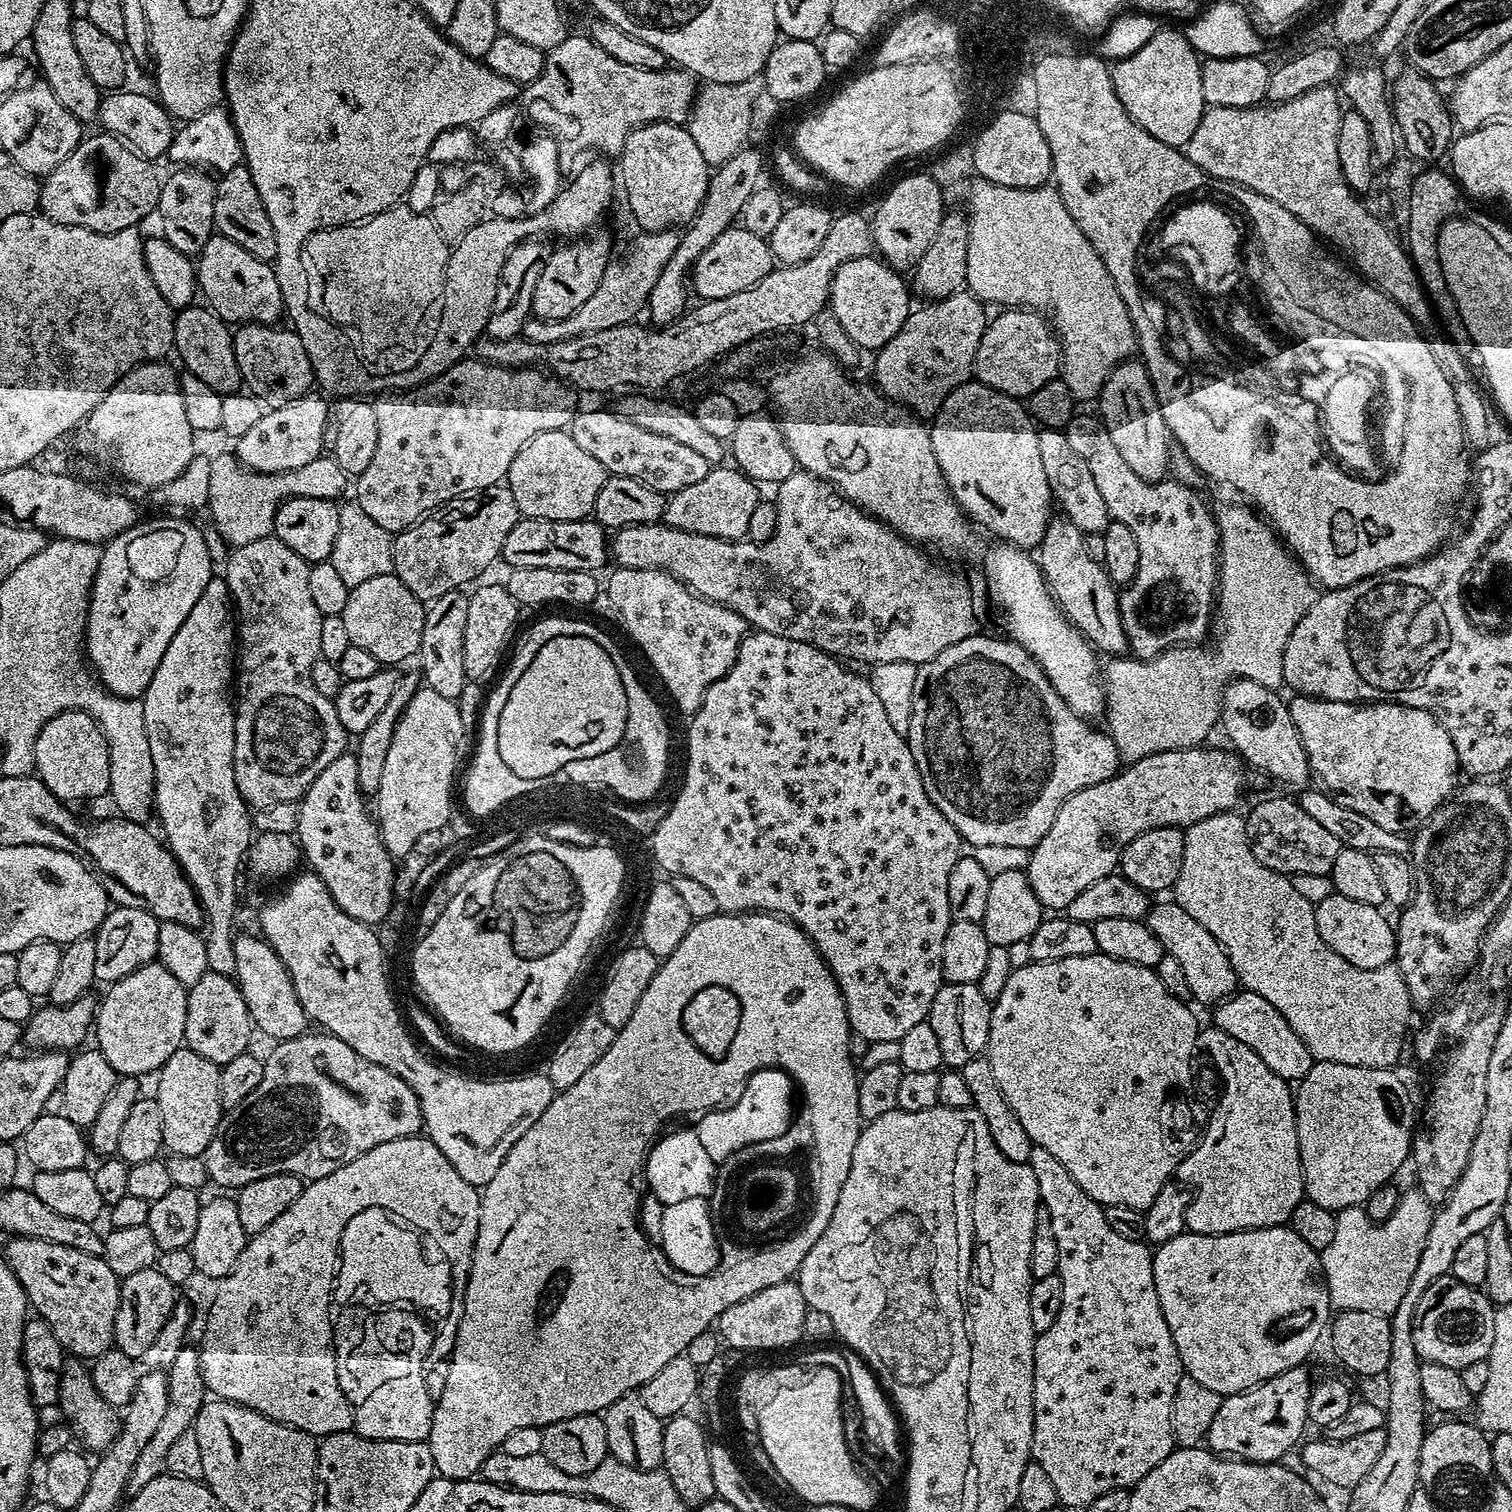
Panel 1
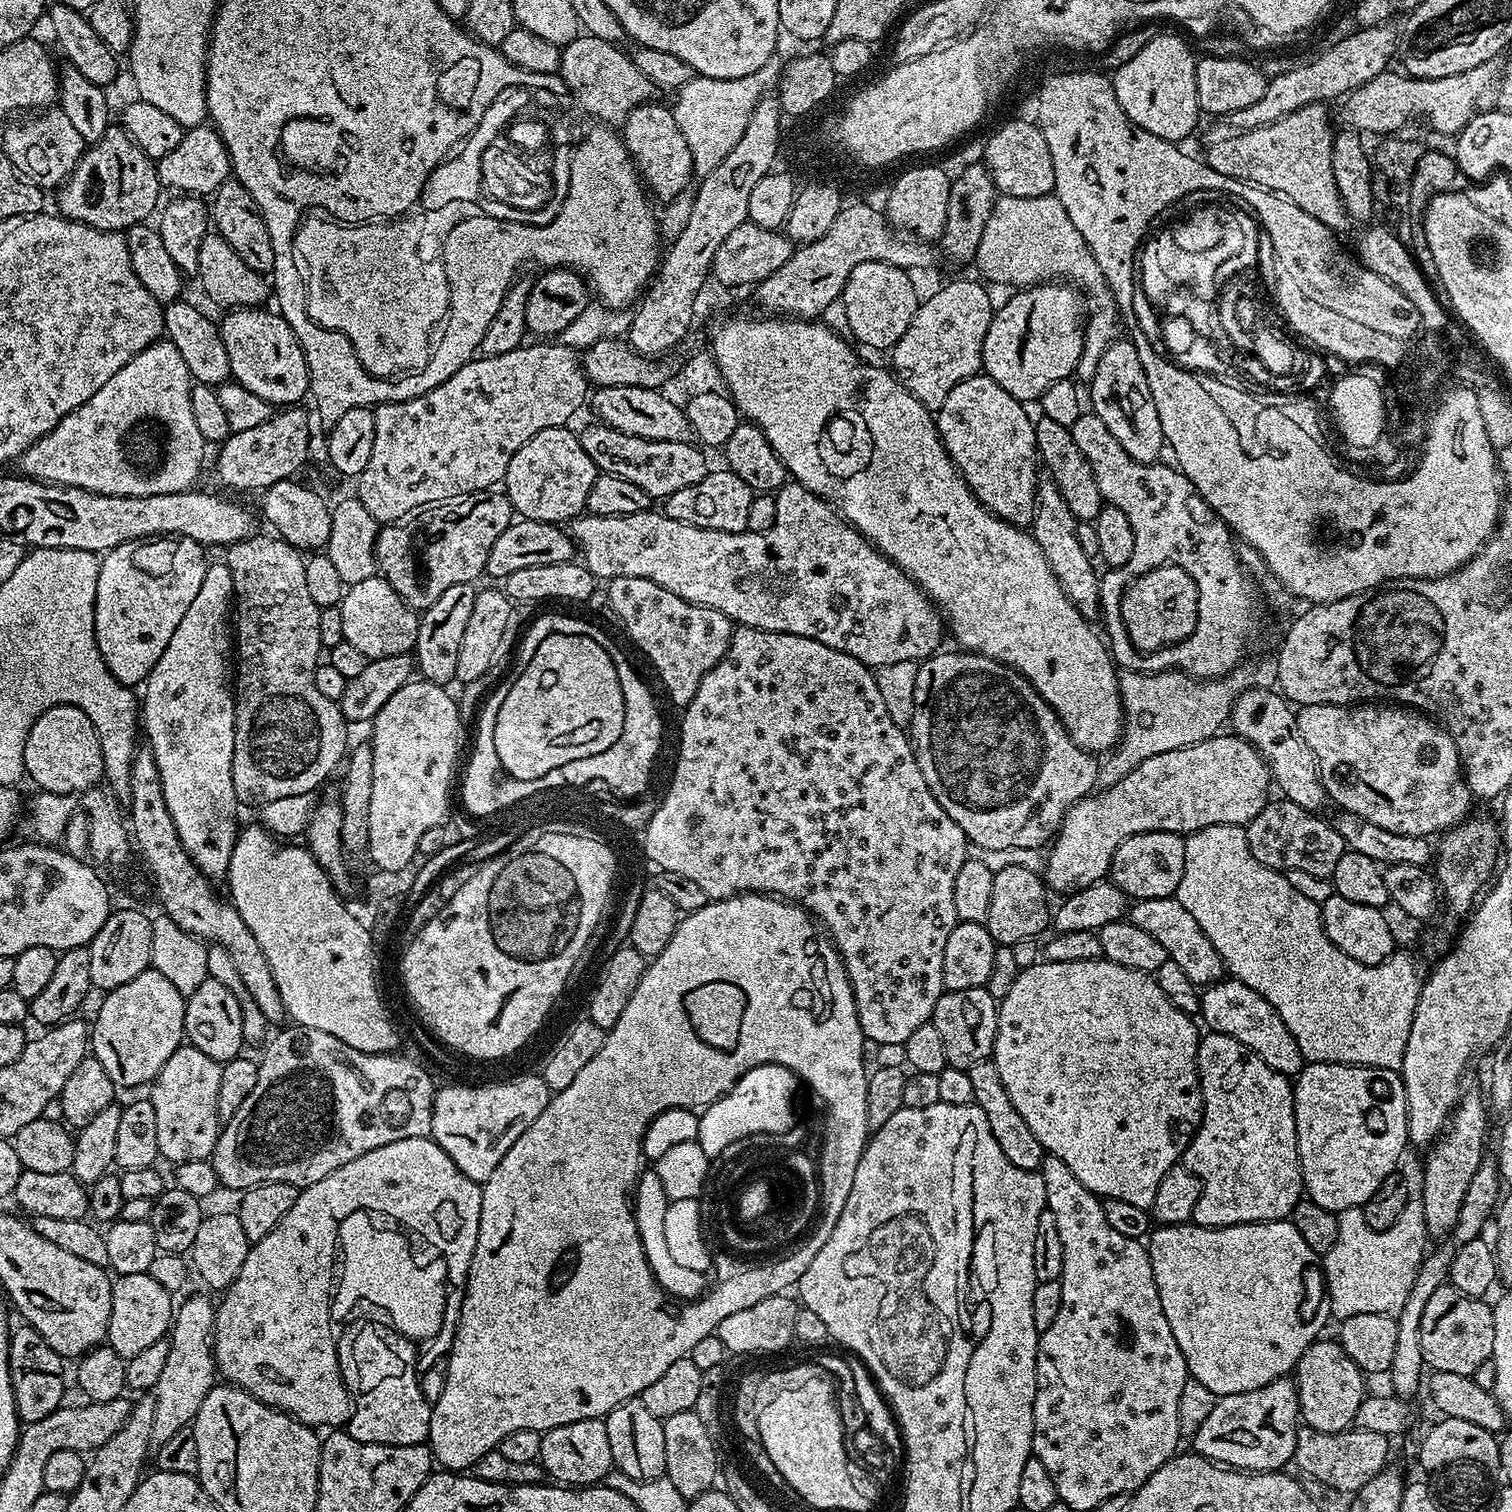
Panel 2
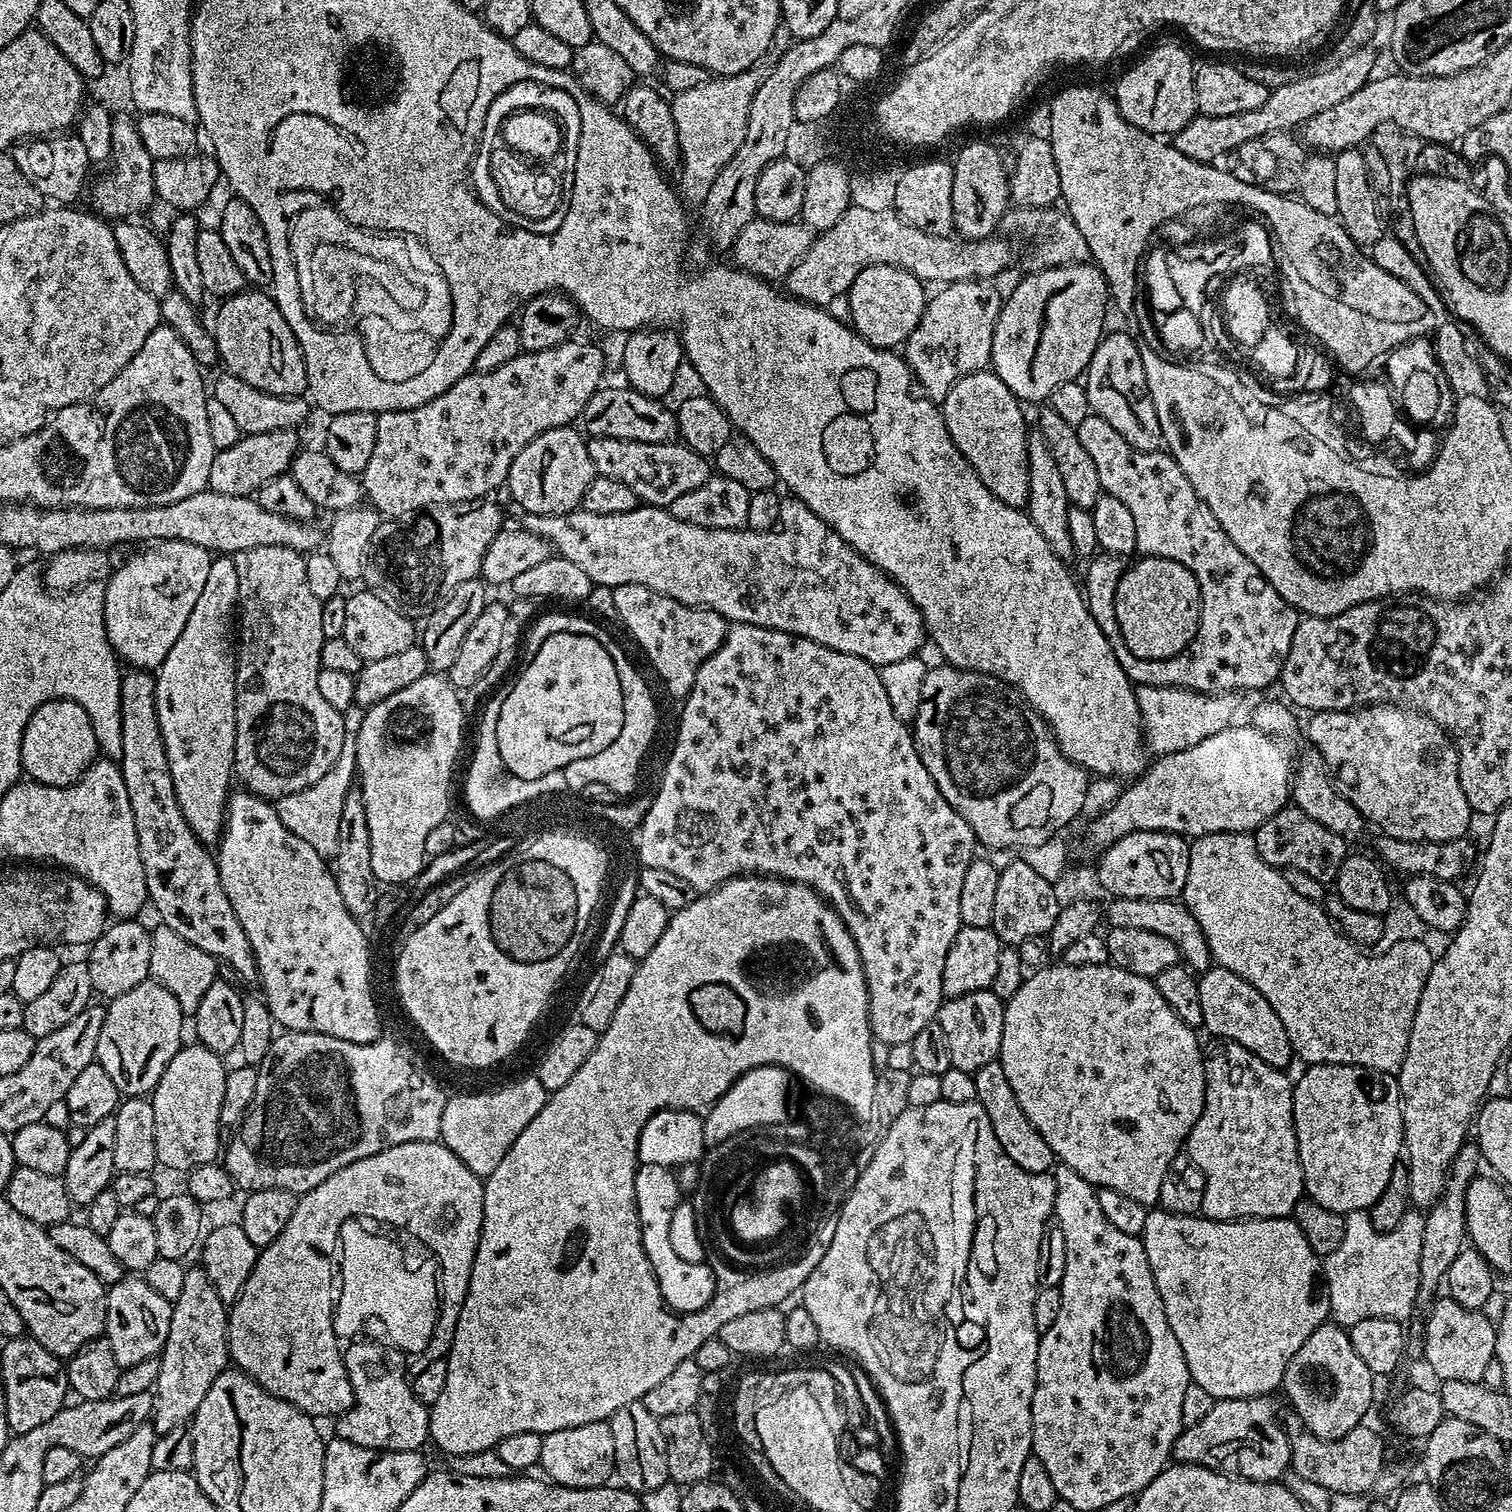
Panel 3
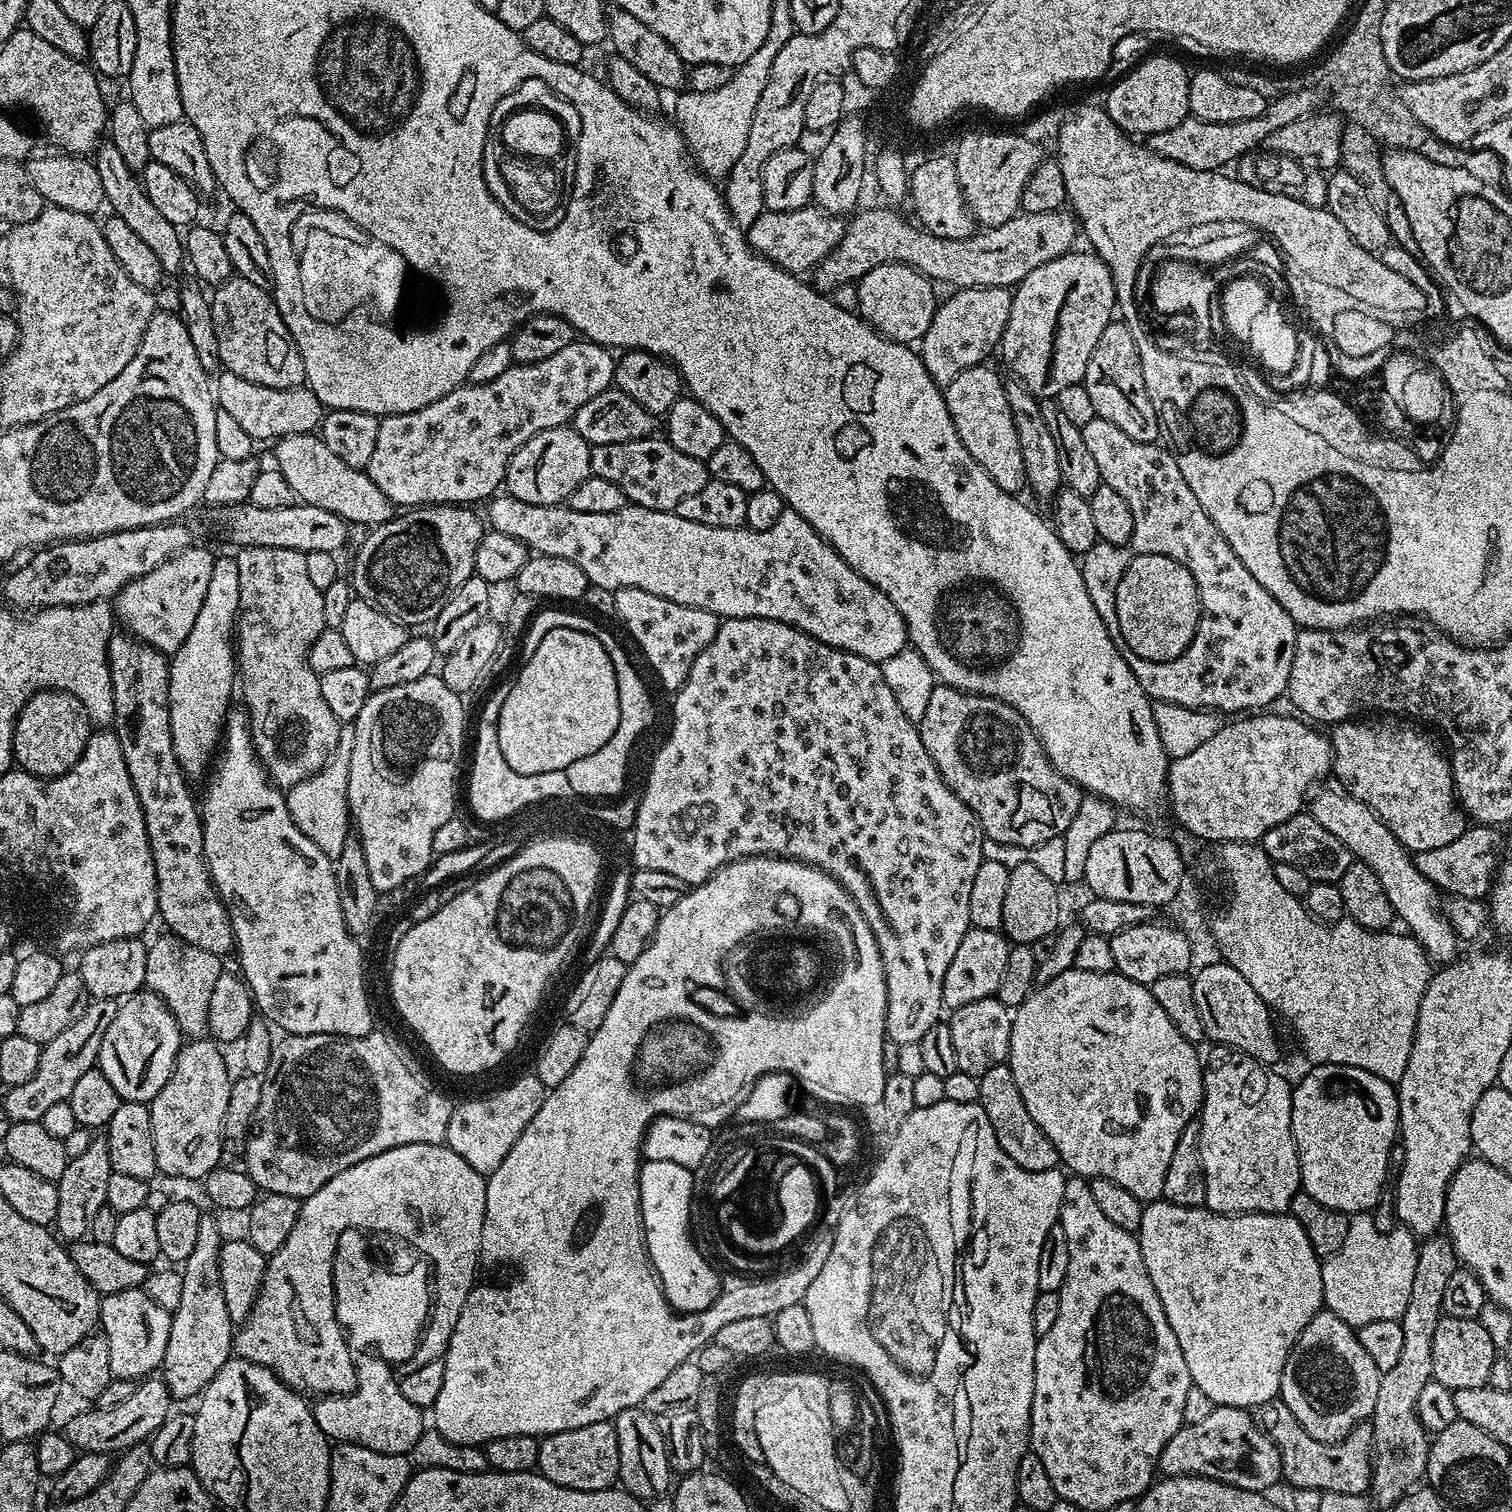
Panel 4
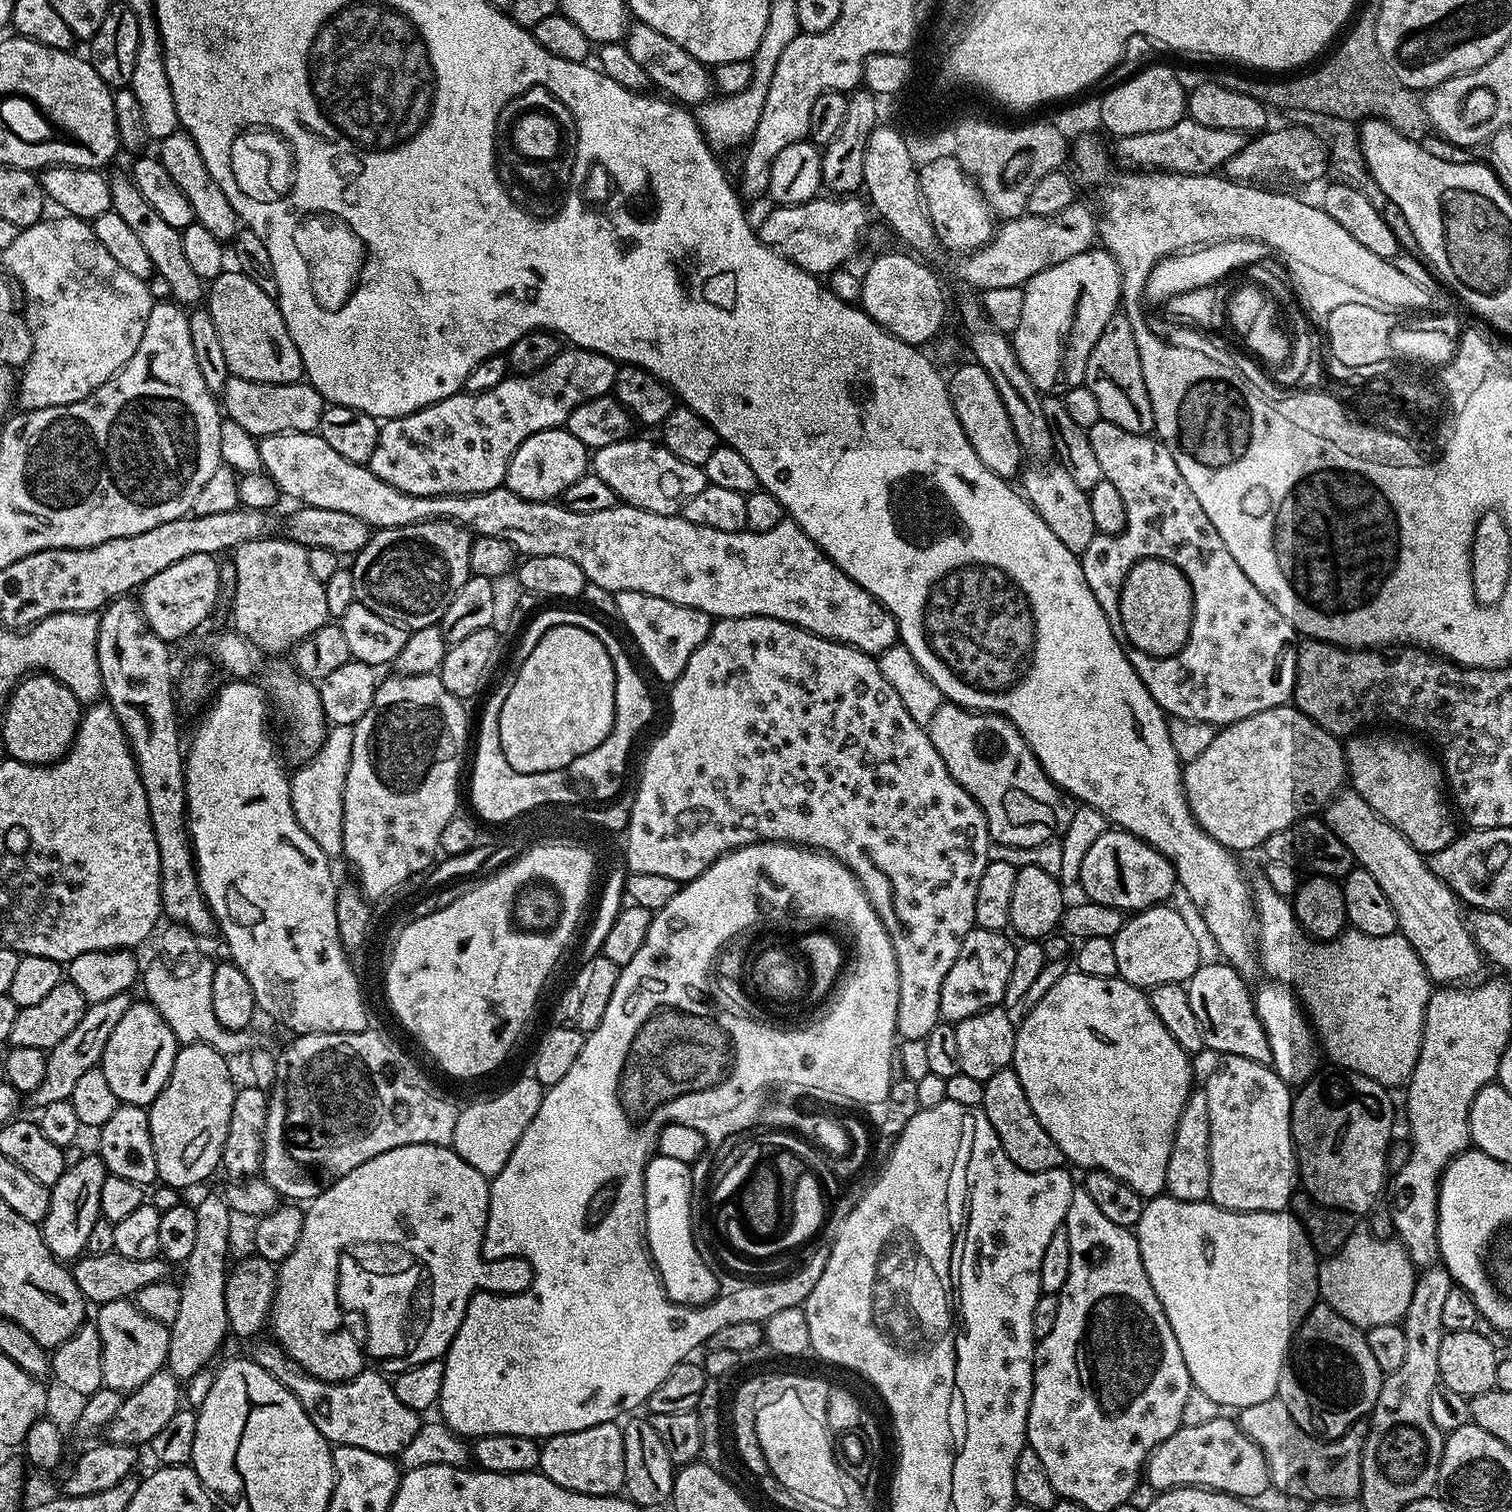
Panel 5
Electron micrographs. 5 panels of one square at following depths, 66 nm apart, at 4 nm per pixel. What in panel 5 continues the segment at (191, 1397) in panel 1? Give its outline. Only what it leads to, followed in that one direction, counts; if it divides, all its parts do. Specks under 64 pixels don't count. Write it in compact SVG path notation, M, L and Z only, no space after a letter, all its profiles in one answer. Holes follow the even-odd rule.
M220 1194L202 1197L200 1204L195 1205L195 1210L198 1218L196 1241L190 1249L190 1258L182 1264L182 1303L178 1306L178 1318L174 1318L168 1333L170 1346L166 1368L181 1382L187 1382L191 1376L198 1375L211 1362L212 1355L219 1350L224 1336L229 1335L224 1297L224 1283L228 1281L228 1272L224 1268L224 1259L228 1256L228 1243L232 1240L234 1213Z

